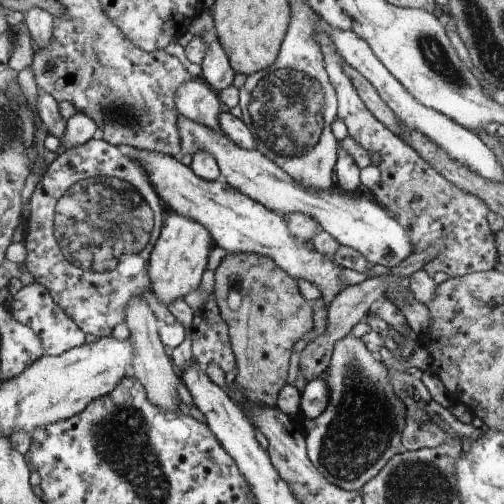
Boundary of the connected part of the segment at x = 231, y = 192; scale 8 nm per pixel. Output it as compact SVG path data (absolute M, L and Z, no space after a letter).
M131 146L121 147L127 156L137 158L150 174L151 182L158 190L167 209L182 216L189 216L200 224L206 225L216 241L216 245L223 248L227 254L261 254L269 256L294 279L307 280L317 284L323 292L326 308L348 286L341 281L341 267L334 258L323 256L309 241L303 241L295 236L289 227L285 216L279 216L265 205L253 198L247 197L233 185L220 181L209 181L199 177L190 166L185 166L173 156L159 152L139 150Z

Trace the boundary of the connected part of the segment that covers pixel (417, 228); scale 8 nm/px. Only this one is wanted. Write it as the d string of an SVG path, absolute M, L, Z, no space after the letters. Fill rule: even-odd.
M327 48L324 60L331 83L338 93L338 118L348 128L348 135L369 153L379 156L377 167L381 180L380 185L373 188L372 194L378 204L385 206L410 232L415 255L434 257L444 248L436 241L445 237L447 254L439 256L439 272L451 272L451 276L461 277L494 269L495 264L499 264L499 254L495 248L494 234L489 230L485 218L489 211L485 202L451 184L395 133L383 128L357 93L354 81L346 72L345 60L336 48Z

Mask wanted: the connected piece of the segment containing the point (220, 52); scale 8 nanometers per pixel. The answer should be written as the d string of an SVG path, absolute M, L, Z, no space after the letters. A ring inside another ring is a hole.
M215 31L205 32L201 38L209 44L205 59L200 65L202 67L201 76L211 87L221 92L233 85L236 72Z

